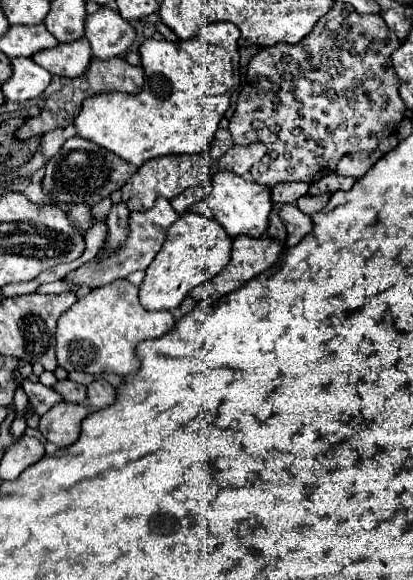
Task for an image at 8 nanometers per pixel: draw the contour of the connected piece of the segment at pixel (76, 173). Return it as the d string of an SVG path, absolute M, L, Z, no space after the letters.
M71 137L63 143L61 151L47 163L45 177L41 181L43 191L51 193L57 203L77 205L85 203L93 207L95 203L109 197L115 189L121 189L131 175L137 173L137 167L113 155L111 151L95 145L93 141L85 141L83 137Z

